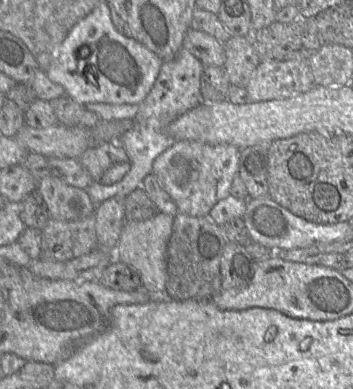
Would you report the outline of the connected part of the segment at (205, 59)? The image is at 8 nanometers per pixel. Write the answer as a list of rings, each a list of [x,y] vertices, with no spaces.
[[[190,28],[184,37],[183,48],[195,56],[204,67],[224,67],[223,44],[207,33]]]

